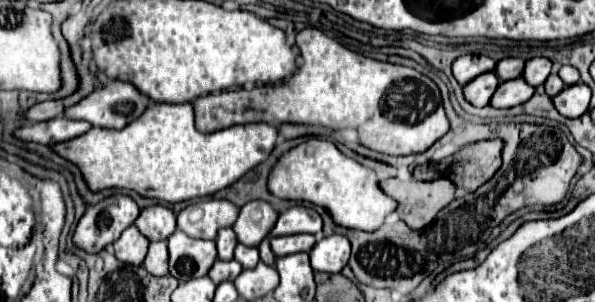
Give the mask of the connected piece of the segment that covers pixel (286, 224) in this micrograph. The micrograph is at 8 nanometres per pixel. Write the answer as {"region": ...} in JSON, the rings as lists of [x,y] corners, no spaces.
{"region":[[[294,205],[280,213],[274,229],[270,231],[272,237],[276,235],[296,235],[296,233],[320,233],[322,231],[322,219],[320,215],[304,205]]]}

